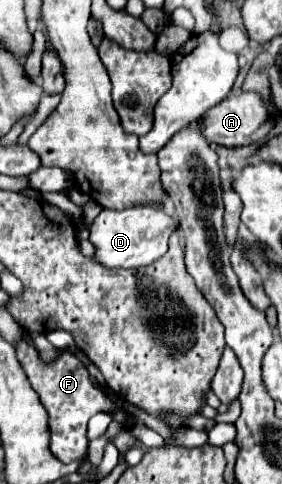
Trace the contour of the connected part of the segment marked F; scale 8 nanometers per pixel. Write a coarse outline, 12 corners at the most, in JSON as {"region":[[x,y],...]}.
{"region":[[30,341],[16,355],[48,413],[50,451],[86,453],[86,425],[129,413],[90,379],[74,353],[44,363]]}

